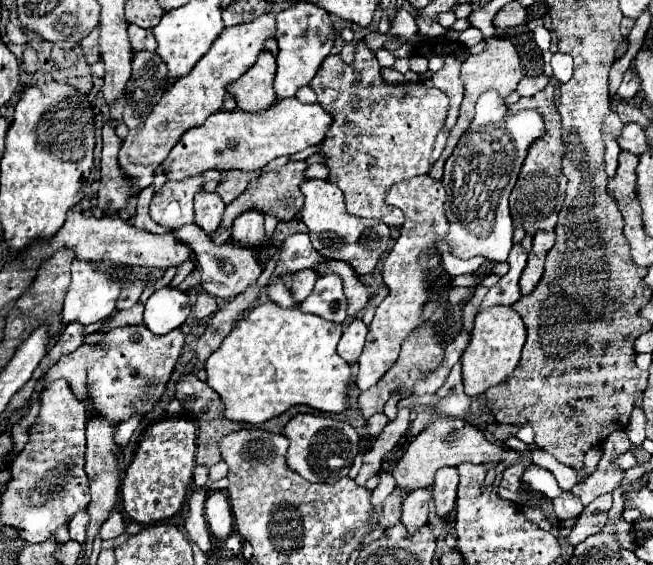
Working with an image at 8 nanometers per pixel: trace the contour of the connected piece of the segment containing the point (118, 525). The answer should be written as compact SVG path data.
M111 512L111 516L105 520L100 529L100 535L102 540L110 540L123 534L123 528L125 528L125 522L121 518L119 512Z

